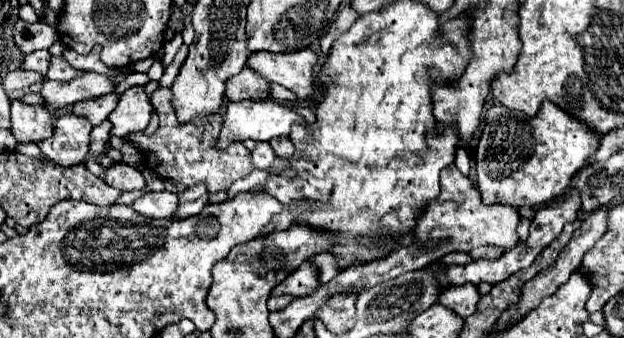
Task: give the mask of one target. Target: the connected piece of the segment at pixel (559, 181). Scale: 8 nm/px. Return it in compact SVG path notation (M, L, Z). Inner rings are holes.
M545 101L539 109L539 113L531 119L517 117L513 111L509 111L503 105L493 105L485 113L483 133L475 151L475 163L477 163L477 187L481 191L481 197L485 203L507 203L511 207L537 207L543 203L549 203L557 195L565 193L565 187L569 185L573 173L577 173L589 157L597 151L599 139L581 123L581 119L573 119L573 115L565 115L561 107L555 103Z

